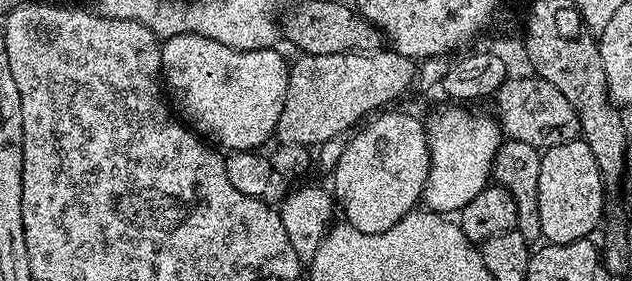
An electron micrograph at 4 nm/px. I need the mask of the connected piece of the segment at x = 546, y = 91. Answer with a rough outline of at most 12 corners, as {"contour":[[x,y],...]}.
{"contour":[[506,77],[495,117],[506,139],[542,152],[581,134],[547,80]]}

